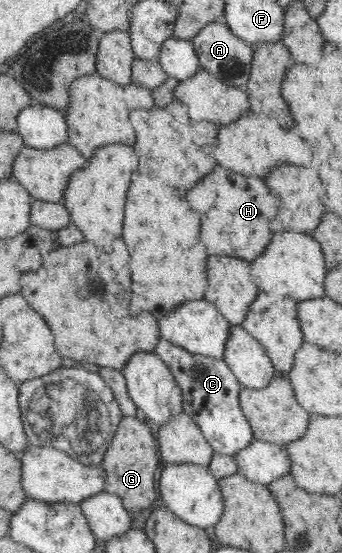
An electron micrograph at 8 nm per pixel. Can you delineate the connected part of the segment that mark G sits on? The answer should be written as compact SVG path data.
M123 416L101 465L106 472L104 491L116 494L129 512L148 509L158 497L158 489L154 485L156 471L160 469L157 447L152 428L142 416Z

